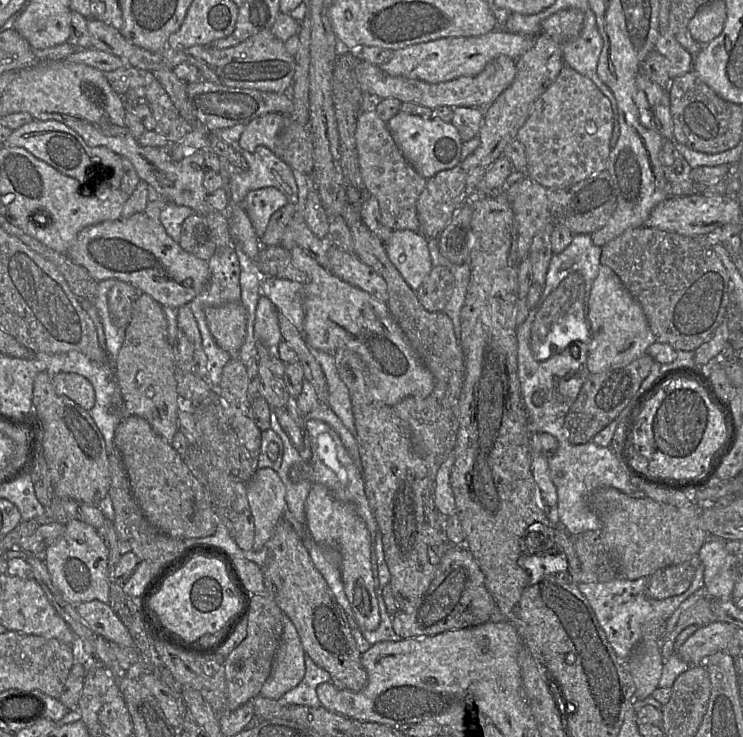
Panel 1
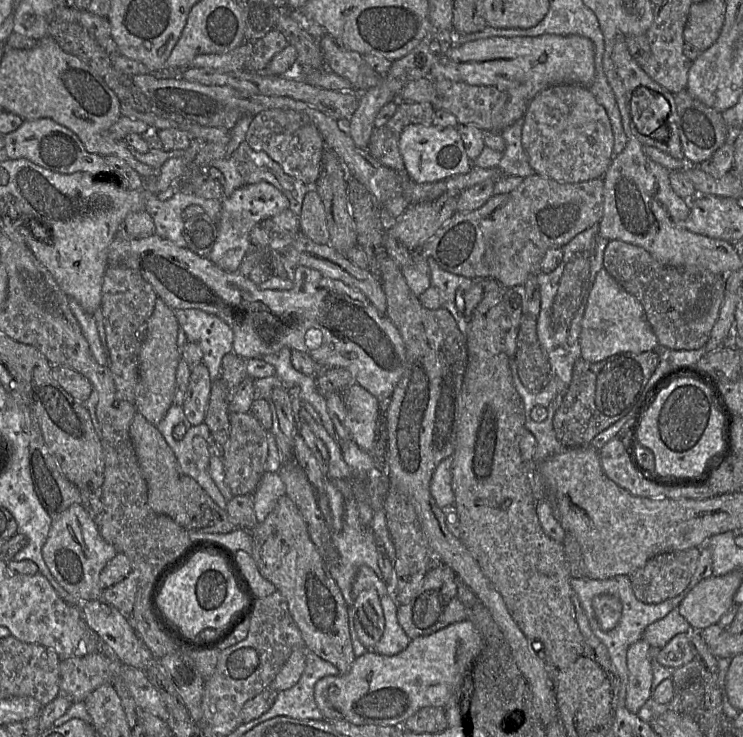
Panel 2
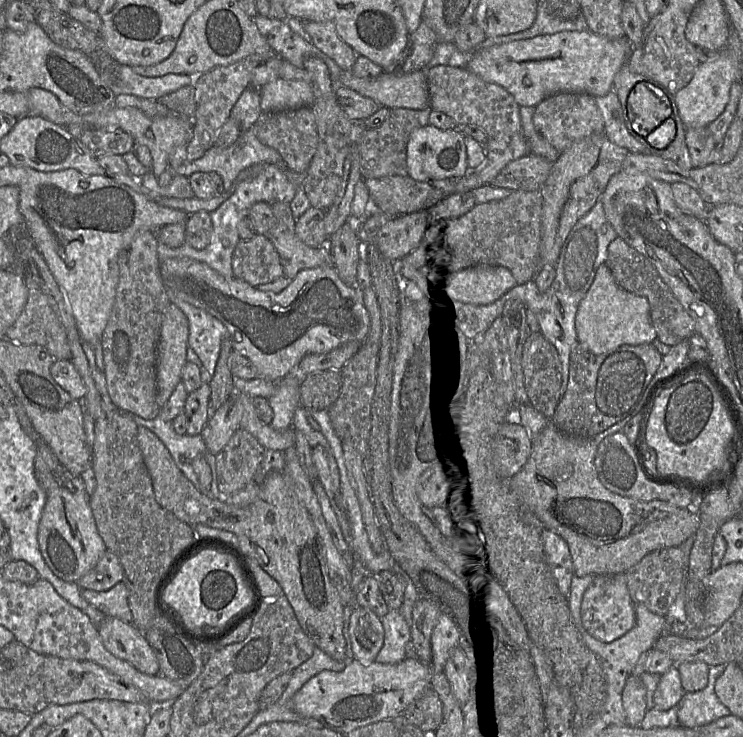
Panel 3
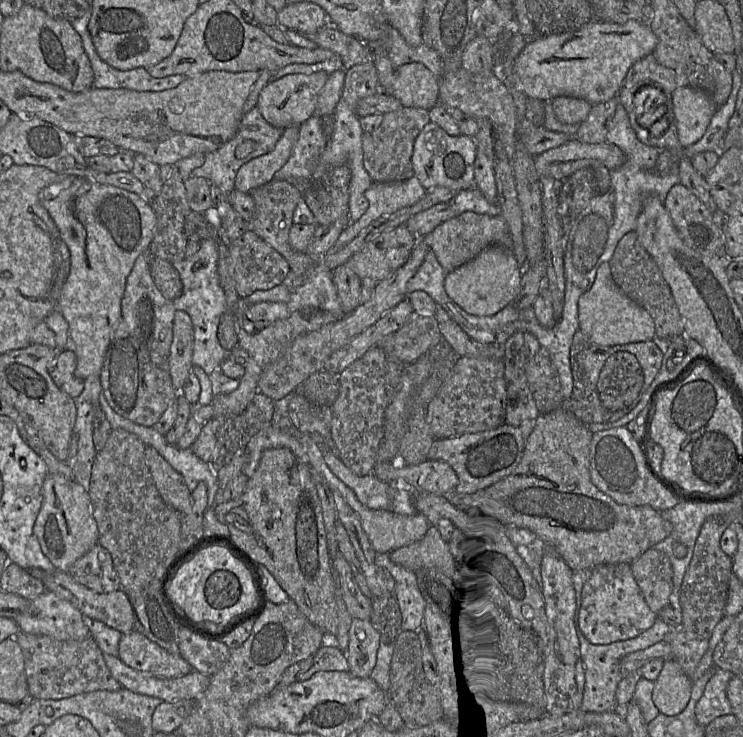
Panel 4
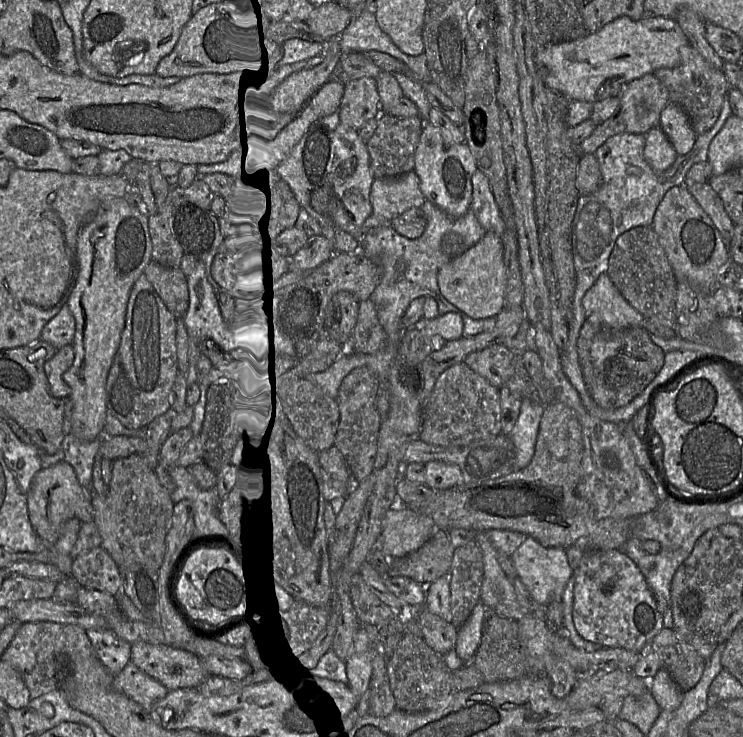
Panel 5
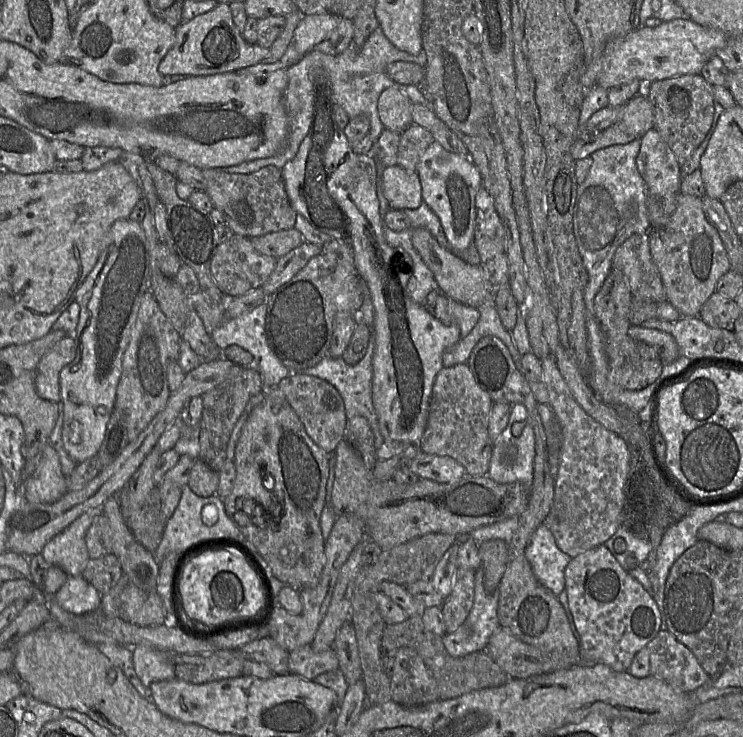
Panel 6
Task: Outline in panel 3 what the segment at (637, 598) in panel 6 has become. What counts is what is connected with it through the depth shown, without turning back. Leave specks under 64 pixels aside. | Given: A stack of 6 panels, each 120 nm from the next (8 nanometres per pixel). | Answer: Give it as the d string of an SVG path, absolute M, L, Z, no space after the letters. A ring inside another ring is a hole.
M625 573L597 575L584 592L581 605L581 621L584 629L601 642L612 642L635 625L634 603L631 600Z

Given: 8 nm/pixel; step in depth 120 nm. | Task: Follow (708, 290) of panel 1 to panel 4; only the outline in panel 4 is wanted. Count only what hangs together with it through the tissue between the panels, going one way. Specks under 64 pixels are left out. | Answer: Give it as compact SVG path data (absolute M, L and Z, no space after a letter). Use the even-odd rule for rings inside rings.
M636 231L626 233L618 241L608 263L613 281L618 288L652 317L655 335L661 339L669 339L684 334L683 318L677 309L671 290L656 262L640 243Z

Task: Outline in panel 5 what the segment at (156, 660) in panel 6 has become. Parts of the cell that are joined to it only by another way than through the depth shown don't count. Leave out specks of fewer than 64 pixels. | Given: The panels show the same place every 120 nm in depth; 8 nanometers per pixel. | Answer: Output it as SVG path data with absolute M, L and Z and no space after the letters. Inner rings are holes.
M131 660L120 673L113 675L112 684L116 691L125 694L137 702L148 713L151 712L154 703L164 698L169 692L163 684L143 672Z

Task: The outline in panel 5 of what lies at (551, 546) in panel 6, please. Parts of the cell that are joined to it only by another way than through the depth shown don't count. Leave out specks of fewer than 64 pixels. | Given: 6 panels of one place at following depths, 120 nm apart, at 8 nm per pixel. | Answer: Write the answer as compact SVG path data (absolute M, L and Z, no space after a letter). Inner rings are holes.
M527 537L510 558L516 576L525 585L535 604L546 606L548 603L562 600L566 584L573 575L564 548L544 547L534 538Z

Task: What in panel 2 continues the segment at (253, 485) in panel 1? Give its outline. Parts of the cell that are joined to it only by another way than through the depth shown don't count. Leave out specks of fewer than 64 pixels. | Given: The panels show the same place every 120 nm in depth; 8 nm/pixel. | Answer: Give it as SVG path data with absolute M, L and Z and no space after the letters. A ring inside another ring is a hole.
M265 472L253 492L254 512L258 523L266 519L283 495L286 495L286 488L279 473Z

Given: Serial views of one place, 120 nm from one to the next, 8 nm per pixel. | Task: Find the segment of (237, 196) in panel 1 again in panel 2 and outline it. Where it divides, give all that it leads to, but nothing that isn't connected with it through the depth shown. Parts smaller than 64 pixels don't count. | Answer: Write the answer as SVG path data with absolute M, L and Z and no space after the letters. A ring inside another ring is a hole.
M242 142L238 148L229 156L214 160L209 167L219 169L225 178L223 198L234 193L235 190L250 184L259 182L268 182L281 191L290 202L290 210L298 217L302 212L302 205L306 193L311 187L304 184L302 181L286 174L280 164L275 162L265 152L254 151L247 142Z

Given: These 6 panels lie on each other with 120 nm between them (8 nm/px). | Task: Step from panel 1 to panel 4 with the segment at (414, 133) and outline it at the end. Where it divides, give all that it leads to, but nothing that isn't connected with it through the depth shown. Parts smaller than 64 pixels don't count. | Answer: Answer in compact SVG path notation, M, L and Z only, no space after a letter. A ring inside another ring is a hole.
M433 122L426 124L417 135L411 157L414 176L427 190L436 186L461 191L474 187L473 164L477 152L472 137L463 134L451 136Z

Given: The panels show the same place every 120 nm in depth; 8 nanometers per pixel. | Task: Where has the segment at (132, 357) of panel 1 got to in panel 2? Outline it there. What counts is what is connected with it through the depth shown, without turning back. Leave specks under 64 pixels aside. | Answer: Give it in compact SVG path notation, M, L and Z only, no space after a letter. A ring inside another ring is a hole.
M158 297L148 320L146 336L139 354L139 382L133 404L136 412L154 426L163 420L173 405L176 370L182 359L182 352L177 346L179 327L175 311Z

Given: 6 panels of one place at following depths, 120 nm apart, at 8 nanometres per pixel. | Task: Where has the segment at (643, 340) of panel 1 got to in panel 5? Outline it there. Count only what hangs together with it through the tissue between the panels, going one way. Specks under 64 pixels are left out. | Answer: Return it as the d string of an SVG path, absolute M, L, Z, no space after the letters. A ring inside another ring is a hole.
M607 272L600 274L582 298L586 317L597 315L612 329L644 327L646 318L619 292Z

